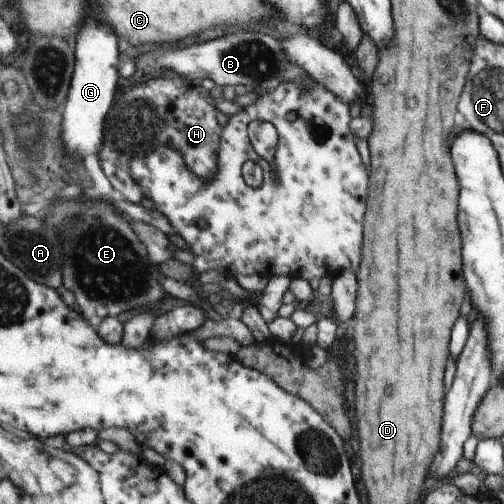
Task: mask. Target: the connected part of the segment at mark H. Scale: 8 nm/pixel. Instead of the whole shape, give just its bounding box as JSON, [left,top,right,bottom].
[98,69,228,205]

